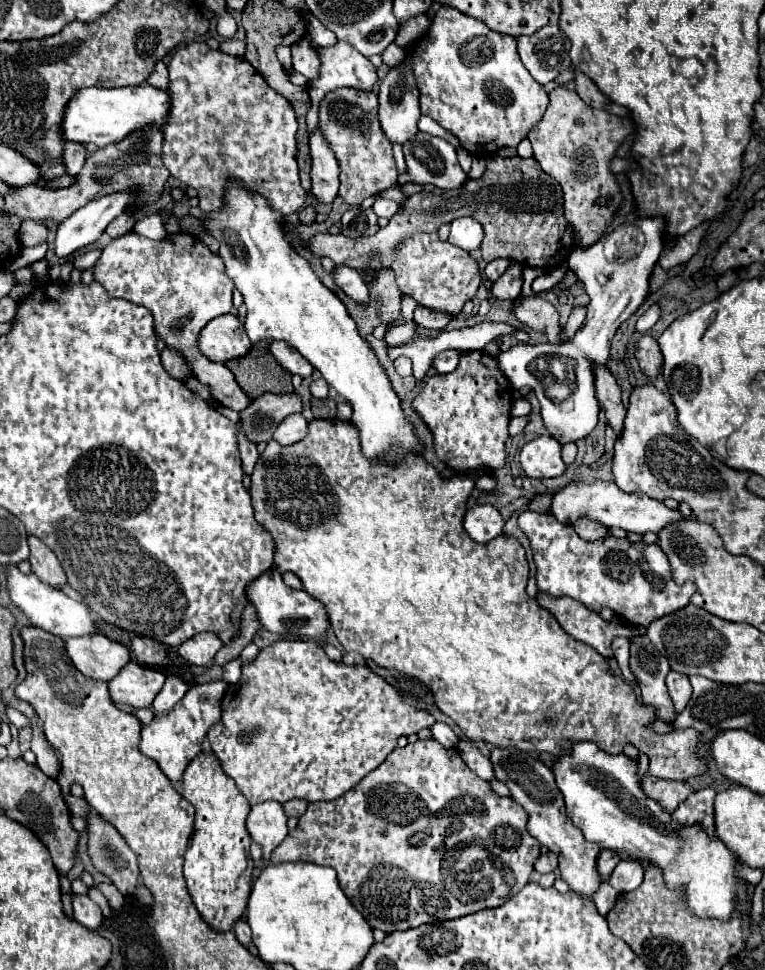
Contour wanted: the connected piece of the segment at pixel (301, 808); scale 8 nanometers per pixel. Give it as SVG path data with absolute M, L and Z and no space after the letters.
M290 800L284 804L284 812L288 816L296 816L296 818L300 818L306 812L306 808L308 808L306 800Z

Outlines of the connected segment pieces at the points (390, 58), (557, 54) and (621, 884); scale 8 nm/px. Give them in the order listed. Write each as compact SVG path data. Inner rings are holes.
M395 43L390 44L381 54L383 63L390 67L397 65L403 59L403 56L403 48Z
M544 26L532 36L518 38L518 54L532 78L546 86L570 64L570 40L558 26Z
M620 860L620 864L614 868L608 884L618 892L630 892L634 890L638 884L642 884L644 878L644 868L640 862L632 862L632 860Z

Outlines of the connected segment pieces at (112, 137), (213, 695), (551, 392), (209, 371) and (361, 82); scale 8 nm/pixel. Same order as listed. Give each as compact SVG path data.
M150 84L128 86L128 88L82 88L66 106L66 118L62 122L62 134L66 140L92 144L98 148L122 142L132 132L140 132L146 128L164 130L170 118L170 92L154 88Z
M224 680L194 686L186 692L182 702L178 702L178 706L170 714L154 716L150 724L142 726L140 752L150 756L172 784L182 782L182 774L186 766L202 752L202 744L204 744L208 730L220 722L220 716L222 716L220 702L224 698L226 688L228 684Z
M638 218L632 224L644 232L644 248L630 260L616 262L606 258L604 250L596 242L590 248L576 248L568 258L568 270L586 286L590 296L588 316L574 338L562 346L554 344L516 344L506 352L498 354L498 366L508 378L512 390L520 390L520 386L530 386L536 392L536 398L542 406L542 418L548 432L560 442L578 442L586 438L596 422L600 406L594 398L594 362L608 362L610 340L618 326L628 320L646 300L650 292L650 276L662 252L662 218Z
M126 234L112 240L100 260L94 264L94 278L114 298L124 298L134 304L146 306L154 314L154 326L166 346L182 352L200 382L210 386L214 400L236 412L246 410L252 398L238 386L234 374L224 366L202 358L196 350L196 336L206 322L214 316L228 314L232 310L234 282L226 276L220 254L212 252L202 240L190 234L170 234L168 238L154 242L136 234Z
M338 42L330 48L322 48L320 50L320 62L322 62L322 70L320 70L320 78L314 80L308 88L308 94L310 94L310 100L312 100L312 108L308 110L306 114L306 124L308 124L308 130L312 132L316 126L318 126L318 120L316 120L316 114L318 114L318 108L320 108L320 102L322 98L332 92L332 90L338 90L338 88L354 88L354 90L364 90L364 92L374 92L376 84L378 84L378 74L376 74L376 66L368 60L368 58L362 58L362 54L358 54L352 46L346 46L346 42Z

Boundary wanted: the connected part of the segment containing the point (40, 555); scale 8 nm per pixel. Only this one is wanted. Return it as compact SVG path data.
M28 536L28 544L30 544L30 564L32 564L32 572L48 586L52 588L60 588L64 584L68 584L66 574L58 562L58 558L54 556L54 552L50 552L50 548L34 538Z

